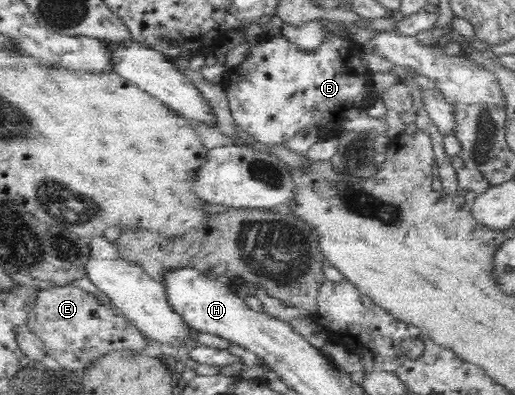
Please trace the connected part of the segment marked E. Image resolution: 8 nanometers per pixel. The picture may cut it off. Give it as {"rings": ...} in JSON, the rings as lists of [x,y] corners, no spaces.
{"rings":[[[72,285],[40,291],[28,318],[29,330],[44,342],[47,354],[58,362],[61,370],[81,373],[100,357],[122,350],[129,349],[150,357],[157,357],[165,350],[161,344],[150,343],[131,320],[119,315],[112,306],[100,303],[94,293]]]}

